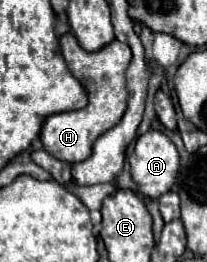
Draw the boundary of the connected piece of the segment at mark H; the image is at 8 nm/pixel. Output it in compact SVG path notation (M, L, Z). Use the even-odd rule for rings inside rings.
M67 32L59 38L59 46L71 74L79 82L89 82L89 84L85 84L89 102L81 110L47 116L41 126L41 142L43 142L43 148L51 156L55 156L63 162L75 164L75 162L83 162L85 158L89 158L95 138L99 138L111 126L115 126L127 108L125 70L131 62L131 48L119 40L113 40L97 52L87 52L77 44L77 38L71 32ZM91 82L95 82L95 84L91 84Z

